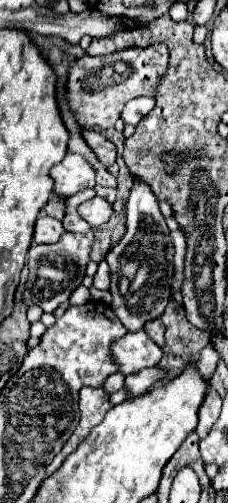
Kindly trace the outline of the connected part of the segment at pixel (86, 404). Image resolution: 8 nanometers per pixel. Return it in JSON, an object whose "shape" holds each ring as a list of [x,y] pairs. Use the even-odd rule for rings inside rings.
{"shape":[[[84,387],[80,391],[80,423],[78,423],[74,435],[62,447],[62,451],[46,467],[48,475],[52,475],[56,469],[60,469],[60,463],[64,461],[64,457],[68,457],[82,443],[82,439],[88,435],[88,431],[92,431],[92,427],[96,427],[96,425],[102,423],[102,419],[104,419],[104,415],[106,415],[106,411],[110,407],[112,407],[112,403],[108,401],[108,395],[102,389]]]}

